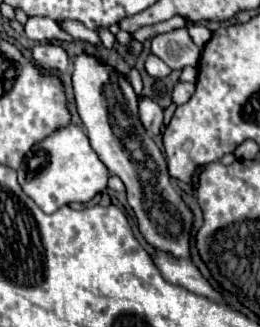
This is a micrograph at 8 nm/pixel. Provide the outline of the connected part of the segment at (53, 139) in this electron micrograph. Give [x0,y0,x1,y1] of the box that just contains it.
[18,124,108,214]

